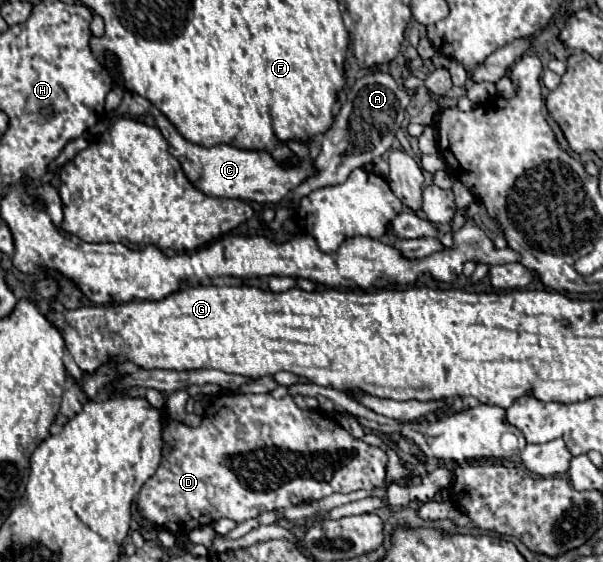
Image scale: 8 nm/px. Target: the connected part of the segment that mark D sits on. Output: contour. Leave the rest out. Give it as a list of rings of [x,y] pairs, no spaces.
[[[221,393],[207,407],[199,427],[191,429],[167,417],[163,429],[163,461],[157,473],[141,487],[137,509],[155,527],[175,535],[189,533],[199,525],[211,525],[221,517],[243,523],[261,511],[287,509],[331,493],[373,489],[379,487],[385,477],[387,455],[381,449],[355,439],[319,409],[299,409],[291,395],[275,399],[271,393]]]

